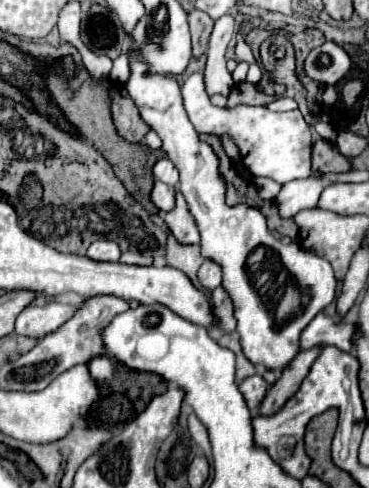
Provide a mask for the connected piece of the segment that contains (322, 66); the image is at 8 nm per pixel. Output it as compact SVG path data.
M324 42L322 46L310 50L304 60L302 72L316 82L336 84L340 78L346 76L350 66L350 56L336 42Z

